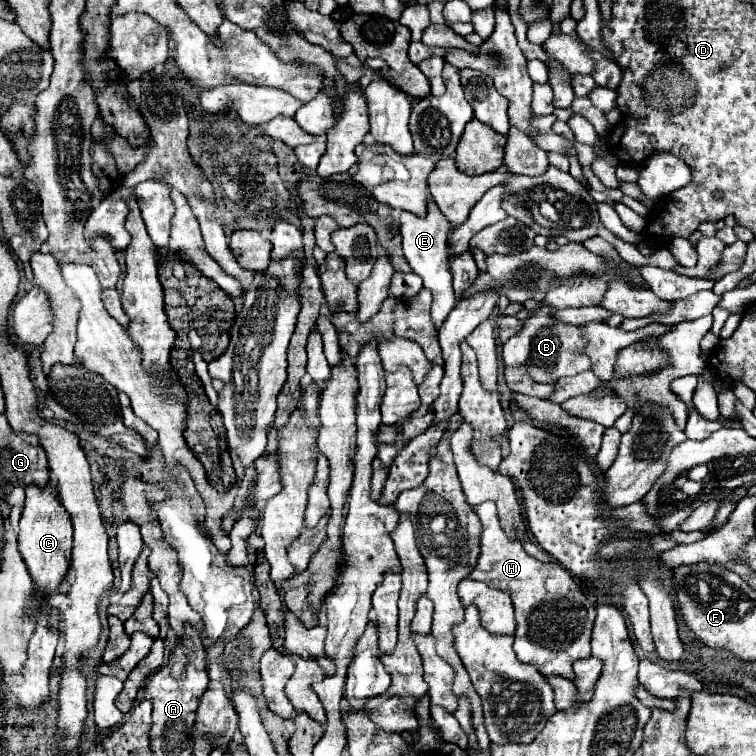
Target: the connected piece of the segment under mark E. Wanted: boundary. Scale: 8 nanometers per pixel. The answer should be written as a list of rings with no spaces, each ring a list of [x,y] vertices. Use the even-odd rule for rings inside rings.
[[[431,200],[425,218],[413,216],[411,212],[401,212],[399,226],[401,226],[399,230],[401,230],[401,238],[403,238],[403,256],[405,256],[407,264],[411,266],[411,270],[423,278],[423,286],[427,290],[431,290],[431,294],[433,294],[431,320],[435,324],[435,328],[439,330],[441,324],[445,322],[445,318],[449,316],[449,312],[457,306],[455,292],[453,292],[453,278],[449,272],[449,250],[447,250],[449,228],[447,228],[447,220],[443,220],[439,208],[435,208],[435,202]]]

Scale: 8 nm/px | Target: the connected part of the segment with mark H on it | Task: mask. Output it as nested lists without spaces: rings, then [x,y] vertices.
[[[495,502],[473,506],[483,524],[481,554],[473,572],[473,580],[481,580],[493,588],[509,592],[515,606],[515,654],[519,662],[535,666],[545,678],[561,676],[575,680],[573,662],[591,656],[591,630],[595,622],[595,606],[581,592],[571,572],[561,564],[545,564],[531,558],[517,540],[511,540],[499,526]]]

